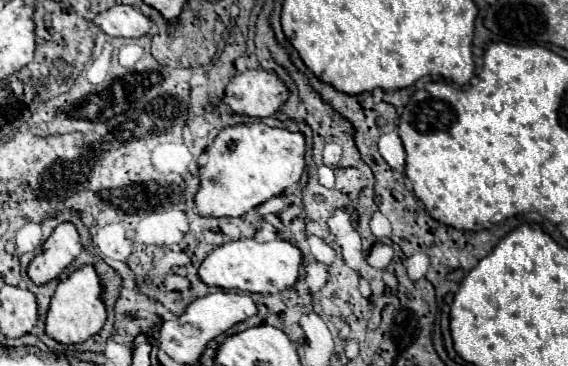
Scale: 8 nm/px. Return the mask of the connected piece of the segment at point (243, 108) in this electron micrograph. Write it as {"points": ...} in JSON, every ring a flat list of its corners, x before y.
{"points":[[246,70,230,80,220,104,228,106,232,114,238,116,266,118,276,114,286,98,288,90,274,72]]}

